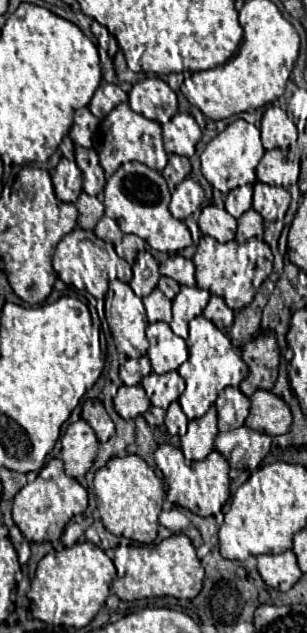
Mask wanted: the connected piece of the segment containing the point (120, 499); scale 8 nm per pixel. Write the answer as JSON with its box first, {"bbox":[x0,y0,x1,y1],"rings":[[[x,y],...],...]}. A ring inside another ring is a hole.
{"bbox":[93,455,164,543],"rings":[[[138,455],[112,457],[94,475],[93,490],[96,493],[96,507],[104,527],[114,533],[128,537],[138,543],[152,543],[158,533],[158,515],[164,501],[164,487],[152,467]]]}

